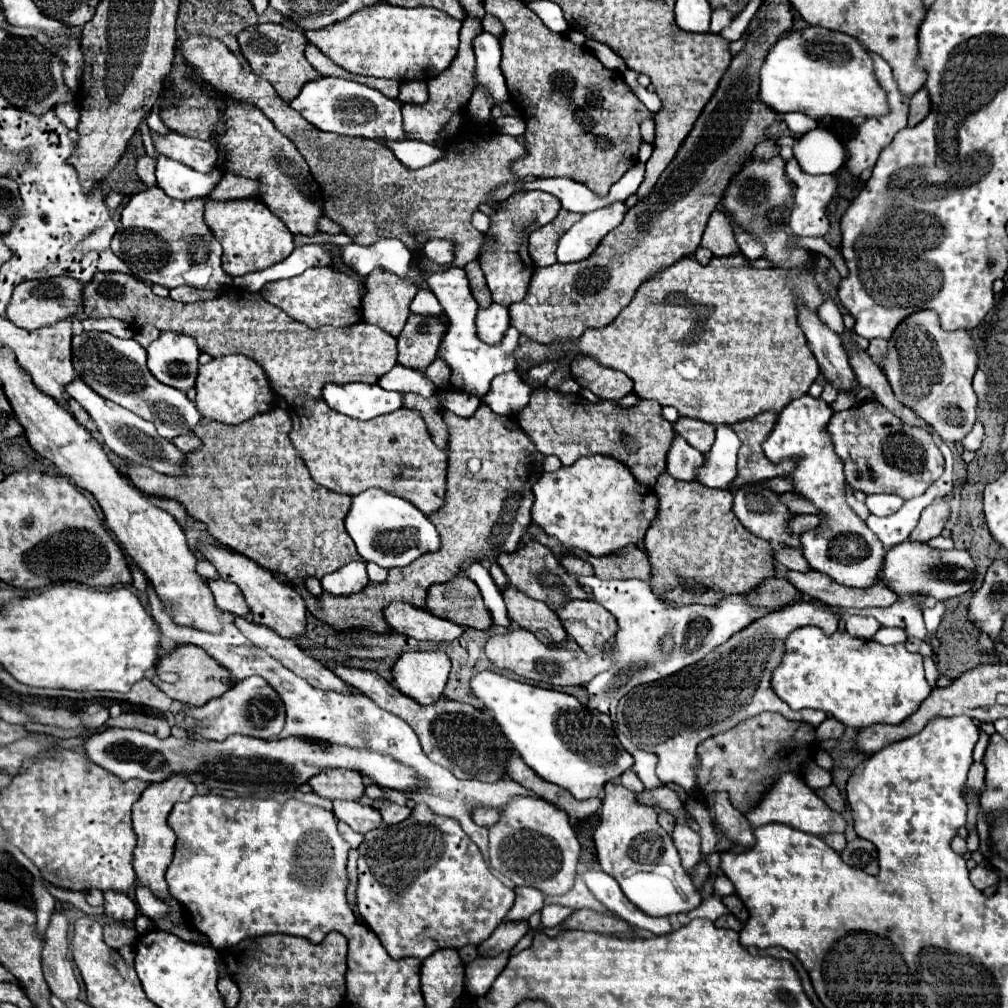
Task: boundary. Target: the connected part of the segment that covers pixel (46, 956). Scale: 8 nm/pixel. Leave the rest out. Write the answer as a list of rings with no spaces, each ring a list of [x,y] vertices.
[[[54,912],[52,922],[48,926],[48,938],[42,950],[42,970],[50,986],[50,992],[68,1006],[72,1000],[78,1000],[80,988],[72,964],[68,960],[66,930],[68,930],[68,920],[62,914]]]

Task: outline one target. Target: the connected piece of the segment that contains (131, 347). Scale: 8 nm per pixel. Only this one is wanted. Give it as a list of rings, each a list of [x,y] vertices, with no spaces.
[[[82,332],[78,336],[72,336],[72,362],[76,374],[98,396],[152,422],[162,438],[172,440],[180,434],[192,434],[202,420],[196,404],[188,400],[184,392],[164,386],[152,378],[146,366],[144,348],[134,338],[122,340],[108,332]]]

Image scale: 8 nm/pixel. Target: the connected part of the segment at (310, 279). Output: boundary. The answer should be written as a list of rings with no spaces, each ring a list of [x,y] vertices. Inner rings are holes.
[[[308,268],[300,276],[292,276],[288,280],[276,280],[262,290],[268,302],[280,306],[298,322],[308,324],[310,328],[318,328],[324,324],[330,326],[348,326],[362,320],[362,290],[358,282],[346,274],[334,272],[332,268]]]

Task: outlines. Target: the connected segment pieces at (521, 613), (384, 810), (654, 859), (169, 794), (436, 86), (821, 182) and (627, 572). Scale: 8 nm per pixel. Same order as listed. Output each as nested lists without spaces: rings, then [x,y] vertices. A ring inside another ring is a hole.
[[[506,586],[500,592],[508,610],[508,618],[512,622],[532,632],[544,644],[558,644],[566,638],[560,618],[548,604],[540,600],[532,600],[514,586]]]
[[[374,800],[372,806],[382,814],[384,822],[390,824],[390,826],[402,822],[402,820],[408,818],[408,814],[410,814],[410,808],[408,808],[408,806],[400,806],[400,804],[390,802],[390,800]]]
[[[608,782],[604,786],[604,800],[602,800],[602,814],[600,814],[600,824],[594,832],[594,844],[596,844],[596,856],[602,866],[602,870],[616,880],[624,876],[626,870],[642,870],[642,864],[670,864],[674,872],[678,872],[676,886],[682,890],[686,898],[688,910],[694,910],[700,906],[702,896],[692,884],[690,876],[680,864],[678,850],[674,846],[672,836],[658,824],[658,814],[652,806],[636,802],[638,796],[624,788],[622,784]]]
[[[172,774],[162,782],[152,782],[142,792],[140,800],[132,808],[132,822],[134,832],[138,834],[138,846],[134,850],[134,870],[138,876],[138,882],[148,886],[160,900],[170,898],[168,884],[164,880],[166,866],[172,860],[174,854],[174,830],[168,826],[168,814],[176,802],[188,802],[196,794],[196,784],[186,774]]]
[[[466,16],[462,20],[462,30],[460,30],[460,48],[456,58],[452,60],[452,64],[438,74],[436,78],[432,78],[428,82],[428,102],[424,104],[402,104],[402,116],[404,116],[404,128],[408,130],[408,134],[412,134],[414,140],[422,140],[428,144],[436,144],[438,132],[442,130],[444,122],[448,122],[448,118],[452,116],[452,110],[464,110],[466,102],[470,98],[470,90],[472,90],[472,74],[474,74],[474,48],[472,42],[474,38],[482,32],[482,24],[474,18],[474,16]]]
[[[796,159],[786,163],[786,174],[796,186],[796,200],[790,214],[790,228],[796,236],[812,236],[820,238],[828,232],[828,216],[826,208],[838,190],[838,182],[834,174],[810,176],[799,168]]]
[[[632,546],[620,554],[604,556],[604,558],[588,558],[588,554],[578,554],[578,556],[584,558],[586,562],[590,562],[594,568],[594,574],[598,574],[598,578],[604,578],[604,580],[610,580],[610,578],[650,580],[652,578],[650,560],[636,546]]]

